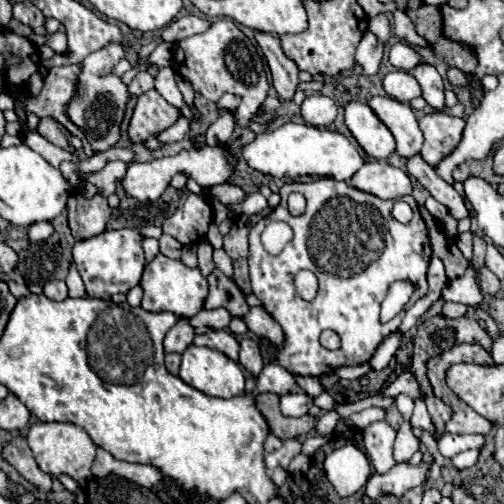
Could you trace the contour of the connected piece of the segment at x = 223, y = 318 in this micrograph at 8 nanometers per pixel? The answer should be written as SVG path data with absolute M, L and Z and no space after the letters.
M202 308L196 316L188 318L188 322L190 322L190 324L198 324L198 328L200 328L200 326L226 328L226 326L230 324L230 320L232 320L232 316L230 316L230 312L224 310L224 308L216 308L216 310L206 310L206 308Z

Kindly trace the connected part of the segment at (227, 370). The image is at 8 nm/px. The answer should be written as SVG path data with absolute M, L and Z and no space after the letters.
M188 346L182 354L179 377L192 388L214 398L244 394L244 374L238 362L218 350Z

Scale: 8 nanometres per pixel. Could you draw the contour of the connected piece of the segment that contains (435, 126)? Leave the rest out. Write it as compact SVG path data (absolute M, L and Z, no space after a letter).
M444 112L426 114L420 120L420 130L424 134L420 154L430 166L436 166L442 158L453 152L454 146L462 138L464 124L464 118L454 118Z

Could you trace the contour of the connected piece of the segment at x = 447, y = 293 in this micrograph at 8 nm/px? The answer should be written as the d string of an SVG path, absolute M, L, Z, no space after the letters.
M472 268L466 270L464 276L458 280L452 280L444 290L442 298L448 302L460 302L460 304L480 304L482 310L486 310L486 304L482 300L478 282L476 282L476 272Z

